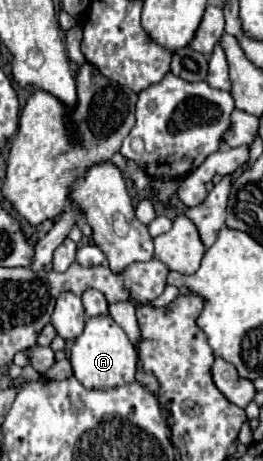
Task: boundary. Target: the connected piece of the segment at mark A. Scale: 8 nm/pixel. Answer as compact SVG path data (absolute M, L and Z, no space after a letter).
M92 316L86 318L82 334L74 340L70 350L70 364L74 376L86 388L112 388L118 384L134 382L138 352L130 344L124 330L110 316Z

